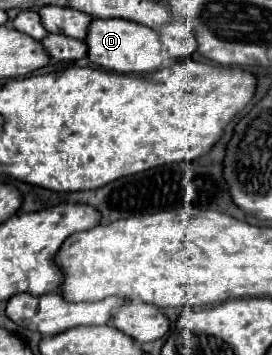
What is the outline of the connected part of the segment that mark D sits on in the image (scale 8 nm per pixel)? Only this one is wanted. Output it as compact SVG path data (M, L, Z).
M96 18L90 24L86 44L88 44L90 62L94 62L106 70L112 70L112 72L150 74L150 72L158 70L164 60L162 44L154 30L150 30L148 26L138 26L134 22L122 22L120 18L116 18L116 20Z

